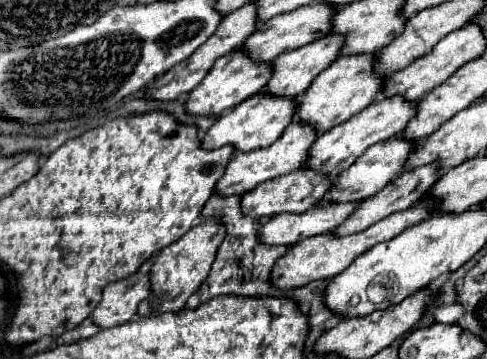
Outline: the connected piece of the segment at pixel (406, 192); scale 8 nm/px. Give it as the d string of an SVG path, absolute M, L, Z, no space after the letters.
M422 166L418 170L410 170L410 172L402 172L398 178L394 178L390 184L386 184L380 192L376 192L374 196L358 202L358 208L350 214L350 218L346 218L346 222L342 222L342 226L334 228L332 234L336 236L348 236L360 230L366 230L368 226L384 220L386 216L406 210L410 206L414 206L418 200L422 200L422 196L426 196L426 192L430 190L430 186L434 184L434 180L438 180L438 170L434 170L434 166Z

